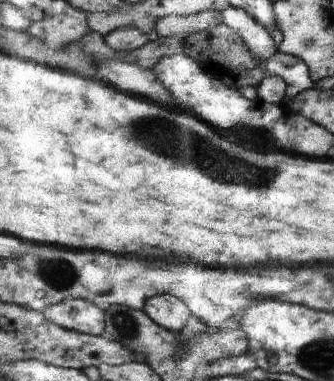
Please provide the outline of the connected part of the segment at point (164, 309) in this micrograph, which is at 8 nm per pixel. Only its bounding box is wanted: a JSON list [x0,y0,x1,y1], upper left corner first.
[144,294,193,332]

